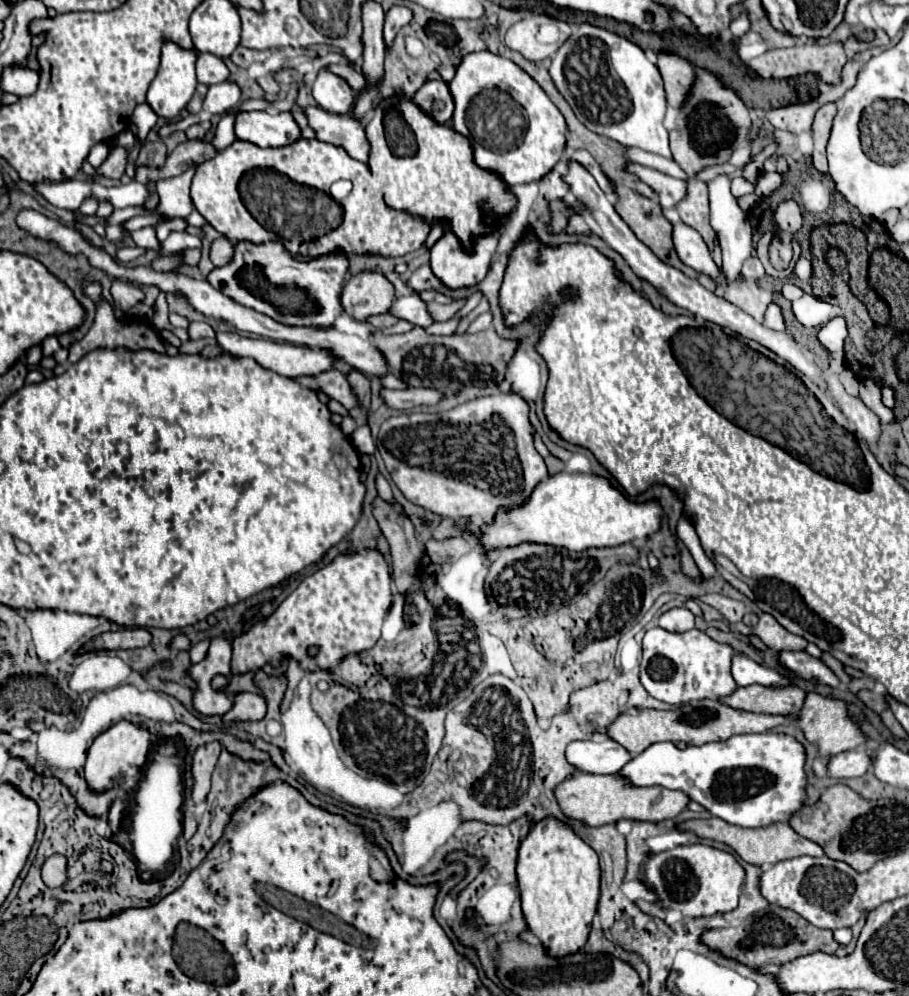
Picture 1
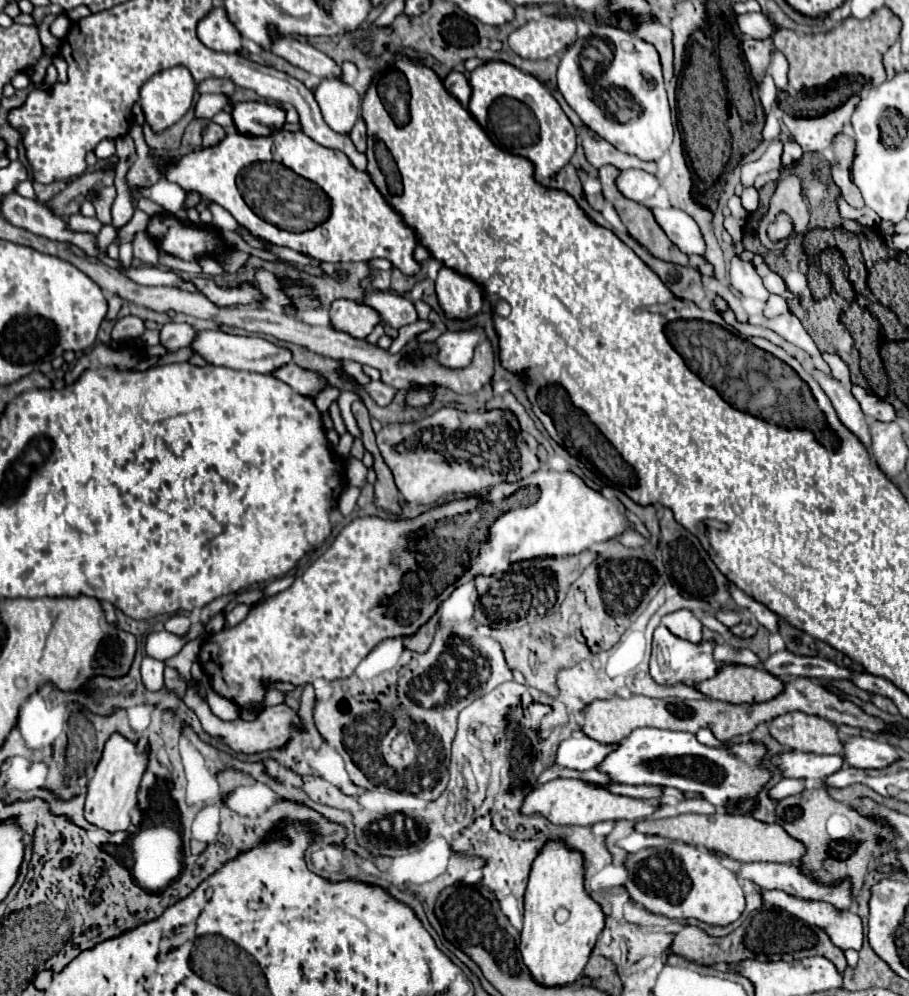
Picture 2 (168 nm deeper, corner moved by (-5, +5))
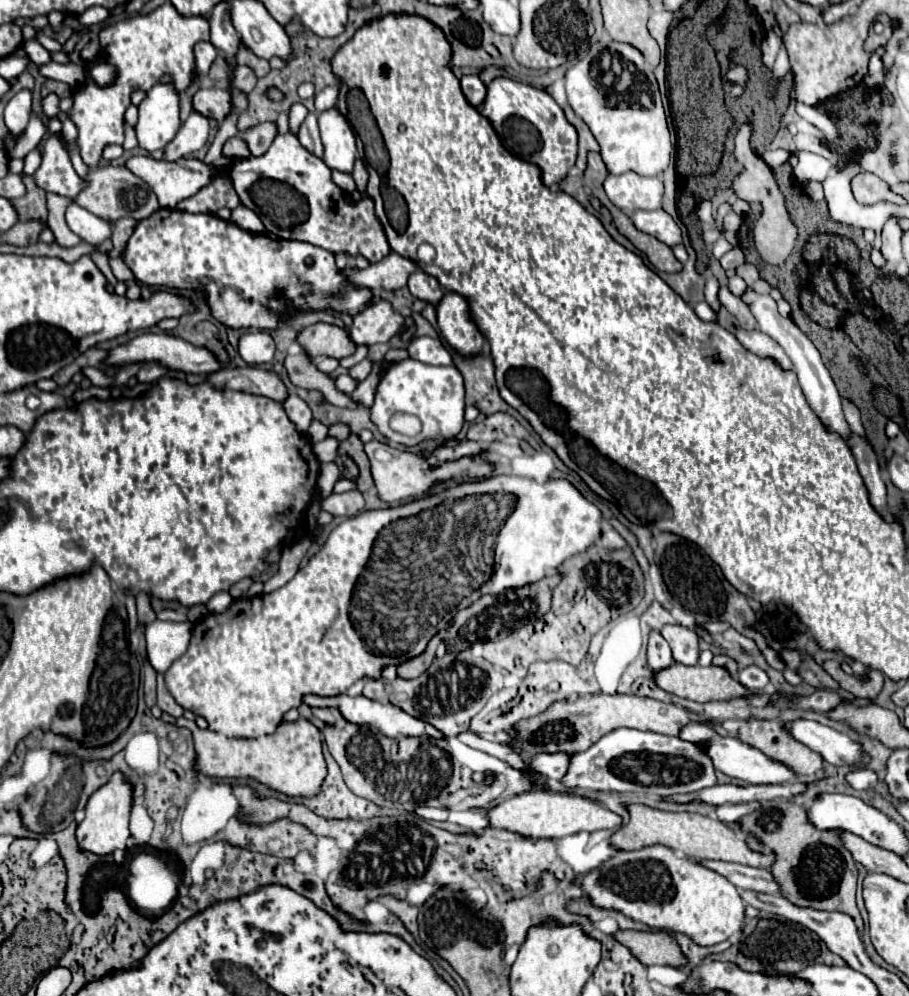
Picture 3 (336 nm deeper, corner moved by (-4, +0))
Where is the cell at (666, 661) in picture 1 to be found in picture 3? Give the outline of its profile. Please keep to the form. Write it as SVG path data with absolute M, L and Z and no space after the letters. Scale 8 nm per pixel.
M651 629L649 633L649 647L647 647L647 667L651 671L657 671L657 669L665 669L673 663L673 657L669 653L669 645L667 641L661 637L659 631Z

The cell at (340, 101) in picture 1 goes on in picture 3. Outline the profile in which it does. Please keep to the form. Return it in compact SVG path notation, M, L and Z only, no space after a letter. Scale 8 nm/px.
M337 109L319 113L319 129L323 143L323 161L331 171L353 173L357 161L357 147L349 123Z

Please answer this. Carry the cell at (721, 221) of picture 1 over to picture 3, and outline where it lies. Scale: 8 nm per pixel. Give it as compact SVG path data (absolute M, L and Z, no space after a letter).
M747 289L741 299L747 305L751 305L751 313L757 319L757 327L763 333L767 333L771 339L775 339L783 347L783 351L787 353L787 357L791 359L793 371L795 371L795 375L799 379L799 385L801 385L801 389L805 393L805 399L809 401L809 405L815 411L815 415L823 421L825 429L831 431L831 433L837 433L843 441L849 441L851 429L849 429L849 425L847 425L847 421L843 417L843 411L841 411L841 397L837 393L837 387L835 387L835 383L833 383L827 367L821 361L821 355L819 355L817 347L809 341L809 337L789 317L781 317L779 315L777 305L775 305L775 301L769 295L757 295L751 289Z

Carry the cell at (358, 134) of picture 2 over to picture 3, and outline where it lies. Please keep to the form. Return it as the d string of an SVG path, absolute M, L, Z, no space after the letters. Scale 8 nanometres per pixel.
M357 159L357 165L355 165L355 171L353 171L353 179L355 179L355 185L357 185L357 191L367 197L367 173L365 173L365 165L361 165L361 159Z

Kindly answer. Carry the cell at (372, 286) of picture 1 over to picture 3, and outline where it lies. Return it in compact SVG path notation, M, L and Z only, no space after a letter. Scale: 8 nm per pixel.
M315 323L301 329L297 341L311 359L315 359L317 355L341 359L341 357L349 357L355 351L355 345L353 341L349 341L347 331L327 323Z

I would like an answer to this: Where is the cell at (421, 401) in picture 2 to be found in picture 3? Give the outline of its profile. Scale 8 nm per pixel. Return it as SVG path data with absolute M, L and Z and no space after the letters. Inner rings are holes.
M405 359L399 363L385 363L381 381L375 391L375 403L371 405L371 421L377 425L379 433L389 439L389 443L399 447L415 447L423 441L445 441L457 437L463 429L463 411L465 411L465 387L463 377L457 367L433 367L415 359ZM395 413L417 415L423 423L423 429L415 437L405 437L389 427L389 419Z

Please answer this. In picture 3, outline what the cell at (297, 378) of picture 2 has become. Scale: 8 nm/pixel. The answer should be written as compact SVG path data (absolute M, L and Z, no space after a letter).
M227 367L207 375L207 383L215 389L233 389L253 395L263 395L273 401L283 401L287 389L273 371L261 367Z

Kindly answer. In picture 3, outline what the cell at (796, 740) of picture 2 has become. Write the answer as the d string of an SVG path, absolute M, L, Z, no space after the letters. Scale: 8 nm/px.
M747 721L739 727L737 737L765 753L769 759L783 763L795 775L813 775L821 769L823 757L817 757L817 753L805 749L805 745L793 741L793 737L781 729L781 721Z

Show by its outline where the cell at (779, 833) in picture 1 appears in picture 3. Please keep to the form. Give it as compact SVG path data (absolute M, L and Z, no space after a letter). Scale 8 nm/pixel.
M631 803L627 805L629 811L629 823L623 825L619 831L611 835L611 845L621 851L631 851L631 849L641 849L647 845L665 845L673 851L679 851L691 859L719 859L719 861L735 861L741 865L751 865L751 867L767 867L773 865L773 855L763 855L751 851L743 839L735 837L733 829L723 825L717 819L697 815L697 813L669 813L661 809L653 809L641 803Z

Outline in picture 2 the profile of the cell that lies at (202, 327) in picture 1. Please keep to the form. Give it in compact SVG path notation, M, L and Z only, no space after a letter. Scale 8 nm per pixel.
M168 322L160 330L160 342L168 350L178 350L184 346L190 346L196 338L196 330L190 324L178 324L178 322Z

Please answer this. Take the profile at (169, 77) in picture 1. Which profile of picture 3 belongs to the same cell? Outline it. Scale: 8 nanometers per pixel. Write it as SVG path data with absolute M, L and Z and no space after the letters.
M157 83L139 105L139 121L135 125L139 147L145 151L163 149L175 137L179 125L179 97L175 89Z

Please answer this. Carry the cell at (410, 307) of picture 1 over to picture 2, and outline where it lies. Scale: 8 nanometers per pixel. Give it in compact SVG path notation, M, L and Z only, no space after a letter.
M376 292L376 294L366 296L364 302L370 304L374 310L378 310L382 320L394 328L400 328L404 324L412 324L418 320L418 312L414 308L414 302L402 294Z

